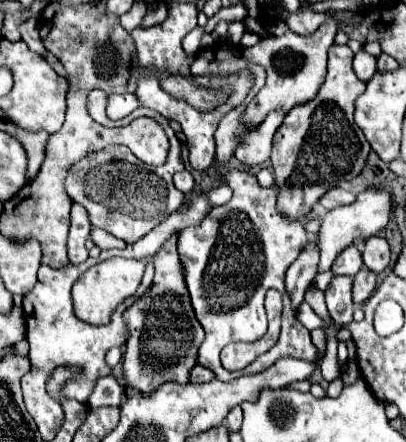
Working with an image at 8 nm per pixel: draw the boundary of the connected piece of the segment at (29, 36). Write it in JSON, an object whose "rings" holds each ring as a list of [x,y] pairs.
{"rings":[[[27,18],[21,26],[21,38],[27,42],[27,46],[33,50],[33,52],[39,52],[41,56],[45,54],[45,46],[39,38],[39,28],[37,28],[37,18]]]}

